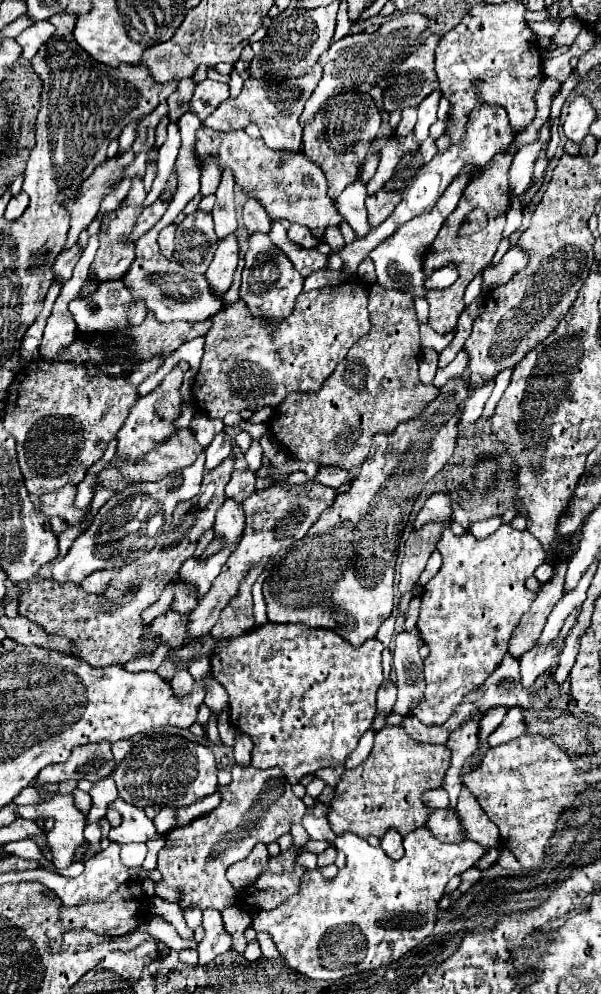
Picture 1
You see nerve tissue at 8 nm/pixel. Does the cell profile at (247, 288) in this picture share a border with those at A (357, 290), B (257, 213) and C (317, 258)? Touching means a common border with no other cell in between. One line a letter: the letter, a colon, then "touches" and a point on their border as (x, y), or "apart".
A: touches (265, 318)
B: touches (259, 232)
C: touches (285, 255)

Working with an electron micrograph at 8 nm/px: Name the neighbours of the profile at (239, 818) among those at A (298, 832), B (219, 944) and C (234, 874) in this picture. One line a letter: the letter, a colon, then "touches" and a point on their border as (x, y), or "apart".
A: touches (292, 825)
B: touches (212, 908)
C: touches (237, 862)

